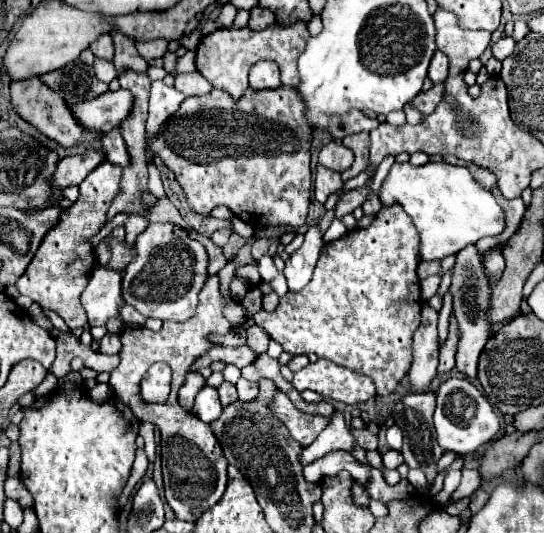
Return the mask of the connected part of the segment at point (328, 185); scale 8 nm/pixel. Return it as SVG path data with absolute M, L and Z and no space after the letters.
M318 165L316 167L316 177L314 177L314 199L318 203L324 203L328 199L328 195L332 195L334 191L342 189L342 179L340 179L340 173L324 167L324 165Z

